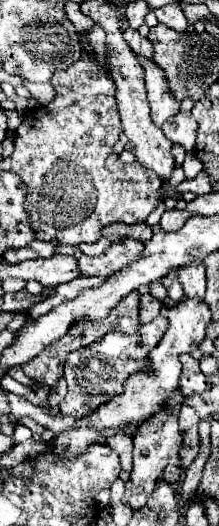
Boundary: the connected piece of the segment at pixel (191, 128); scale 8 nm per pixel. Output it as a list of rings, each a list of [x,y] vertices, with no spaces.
[[[179,112],[163,124],[163,134],[171,142],[181,144],[189,154],[195,150],[195,130],[197,130],[197,122],[191,118],[189,112],[185,114]]]

